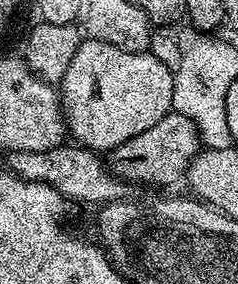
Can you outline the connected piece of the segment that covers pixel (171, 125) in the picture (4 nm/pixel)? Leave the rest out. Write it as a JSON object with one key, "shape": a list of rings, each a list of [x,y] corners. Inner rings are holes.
{"shape":[[[173,112],[162,116],[162,120],[146,128],[146,132],[126,140],[126,144],[118,144],[118,148],[107,151],[106,166],[115,179],[127,184],[141,182],[144,186],[172,186],[187,175],[188,165],[201,149],[196,125],[186,116]]]}

